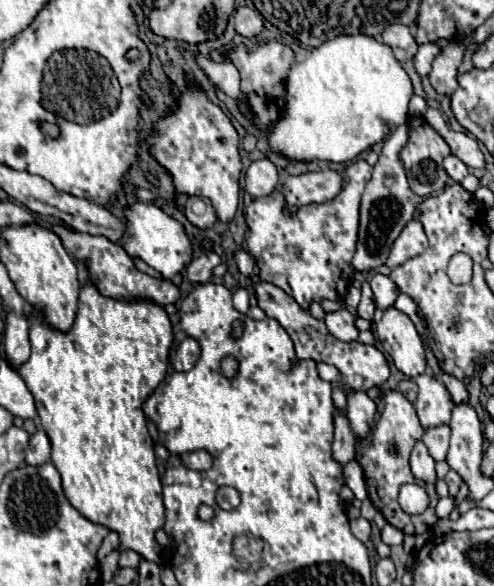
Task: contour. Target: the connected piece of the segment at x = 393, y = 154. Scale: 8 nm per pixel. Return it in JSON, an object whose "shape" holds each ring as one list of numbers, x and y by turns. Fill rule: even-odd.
{"shape":[[401,124,395,128,395,132,391,132,391,136,383,142,379,160,373,166,373,176,365,186,365,192,361,198,359,242,357,242,357,252,353,256,353,268,359,272,367,272,369,268,385,264,391,244,395,242,399,232,405,228,405,224,413,218,417,196,409,188,403,162,399,162,399,150,407,144,407,138,409,138,407,124]]}

